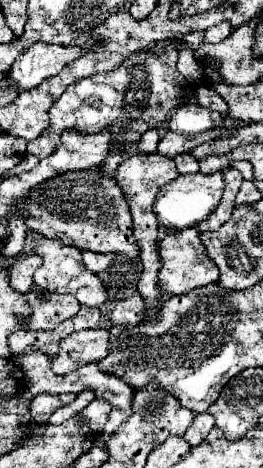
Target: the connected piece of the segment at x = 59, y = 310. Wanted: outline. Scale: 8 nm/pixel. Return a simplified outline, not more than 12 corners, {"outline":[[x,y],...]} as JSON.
{"outline":[[32,286],[22,296],[32,308],[24,328],[56,328],[76,316],[74,296]]}

